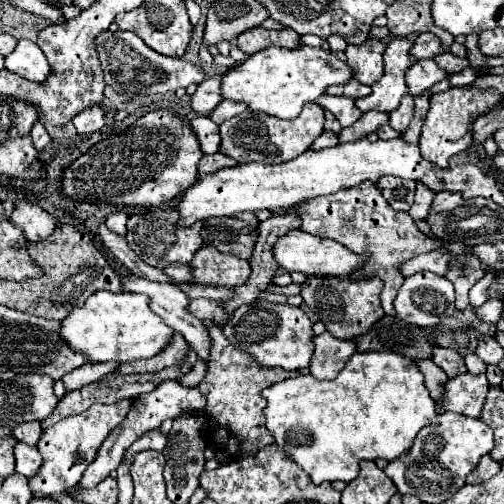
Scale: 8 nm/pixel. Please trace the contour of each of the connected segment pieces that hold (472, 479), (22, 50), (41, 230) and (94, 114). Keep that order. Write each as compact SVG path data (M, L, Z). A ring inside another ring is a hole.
M485 454L481 458L481 462L477 464L477 468L467 476L467 484L481 484L481 482L489 480L491 476L495 476L499 472L499 468L501 468L501 464L495 462L489 454Z
M19 40L17 48L5 58L5 68L37 84L43 84L47 80L47 74L51 72L43 50L29 40Z
M19 202L15 206L15 210L11 214L11 222L23 230L23 234L29 242L45 240L59 224L57 218L53 218L43 208L29 204L29 202Z
M95 104L93 108L79 112L79 116L75 116L71 122L75 124L79 134L91 134L91 132L97 132L105 126L105 116L103 116L101 106Z

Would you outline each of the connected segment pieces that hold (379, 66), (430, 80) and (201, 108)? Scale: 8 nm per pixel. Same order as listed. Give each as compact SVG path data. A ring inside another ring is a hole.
M365 40L363 46L347 46L347 64L353 68L353 78L371 86L383 76L383 50L381 40Z
M429 58L427 60L417 60L405 74L409 92L413 96L429 90L435 82L443 80L445 76L447 76L447 72L443 68L439 68L439 64L435 64L435 60L429 60Z
M211 76L207 80L203 80L197 88L197 92L191 98L191 106L195 112L211 112L223 98L219 94L219 84L221 84L223 76Z

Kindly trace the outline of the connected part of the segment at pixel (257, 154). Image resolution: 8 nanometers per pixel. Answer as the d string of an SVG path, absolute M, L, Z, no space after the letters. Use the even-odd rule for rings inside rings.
M313 102L303 106L303 112L295 120L281 120L267 114L253 114L253 110L245 110L243 114L221 124L221 152L235 158L239 164L245 162L289 162L299 154L307 152L317 136L321 136L325 120L325 110Z

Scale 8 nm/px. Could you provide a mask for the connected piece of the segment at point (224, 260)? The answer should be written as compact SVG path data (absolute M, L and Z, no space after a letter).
M203 246L195 252L191 260L193 282L205 286L225 286L235 288L245 284L251 276L251 264L247 260L239 260L233 254L219 254L213 246Z

